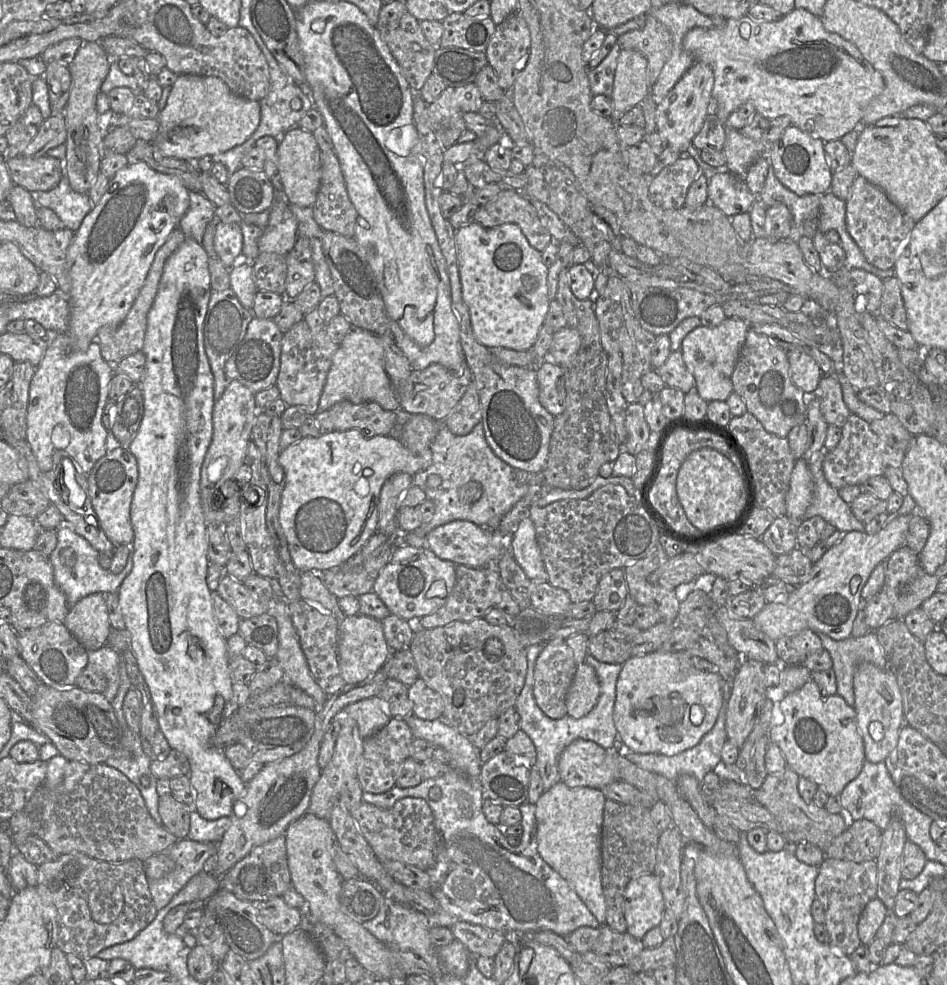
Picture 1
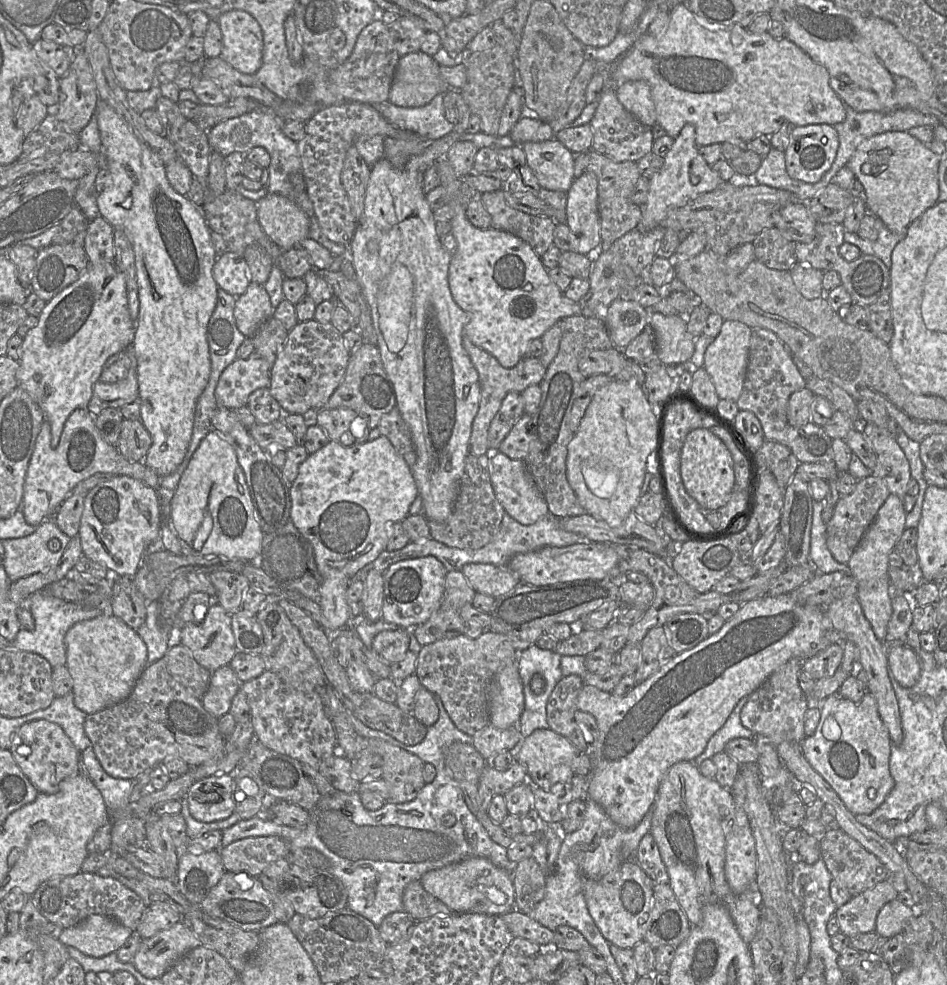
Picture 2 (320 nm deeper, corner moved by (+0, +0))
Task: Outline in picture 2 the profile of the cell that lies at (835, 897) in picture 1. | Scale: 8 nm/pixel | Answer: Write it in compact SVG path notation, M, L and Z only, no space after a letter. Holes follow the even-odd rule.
M883 880L853 896L846 904L836 909L839 932L847 937L874 932L879 911L885 904L896 899L897 894L893 886Z

